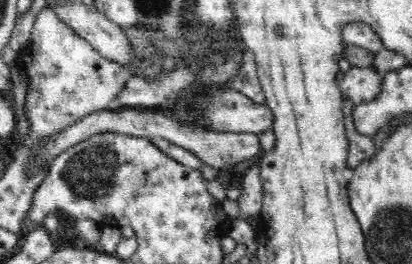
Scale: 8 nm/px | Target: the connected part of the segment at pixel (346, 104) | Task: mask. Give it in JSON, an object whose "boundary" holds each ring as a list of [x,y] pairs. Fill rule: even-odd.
{"boundary":[[[343,99],[344,126],[349,140],[347,168],[352,170],[362,161],[373,157],[379,148],[375,147],[371,136],[361,135],[354,126],[352,111],[355,107],[350,99]]]}

